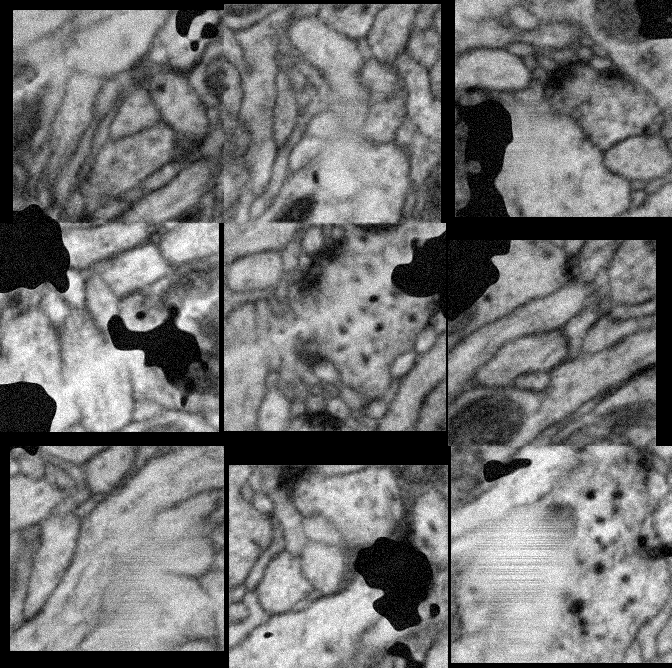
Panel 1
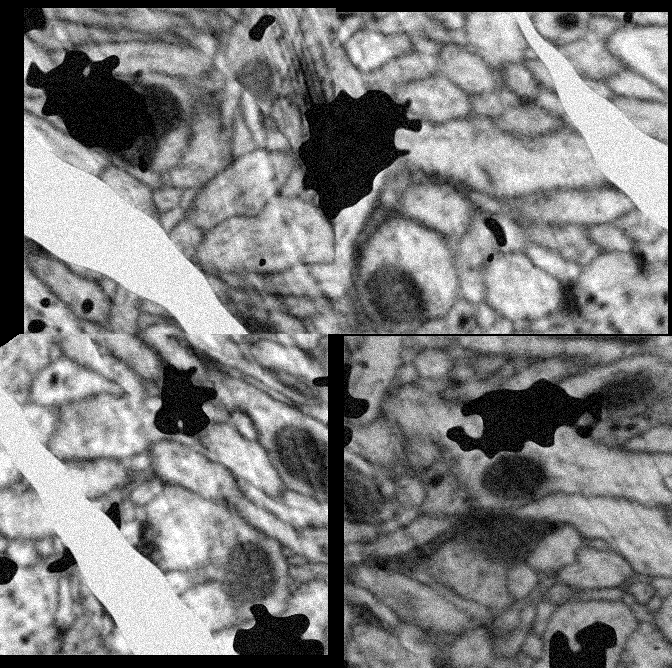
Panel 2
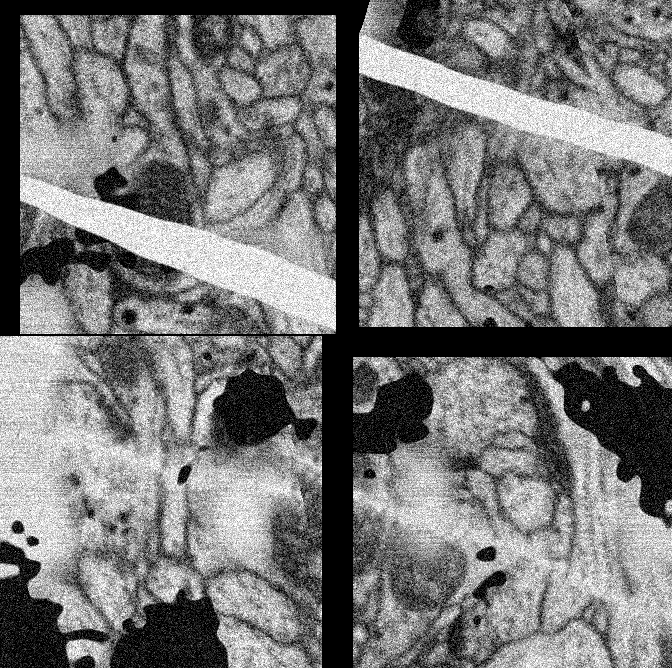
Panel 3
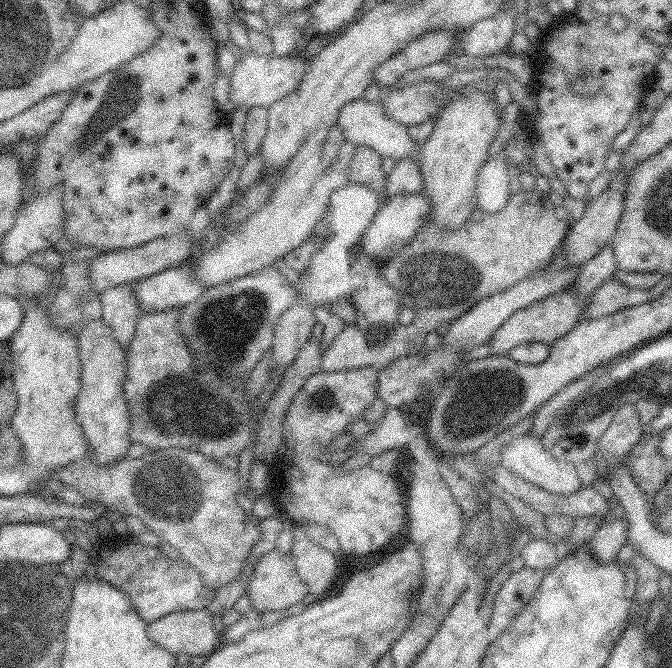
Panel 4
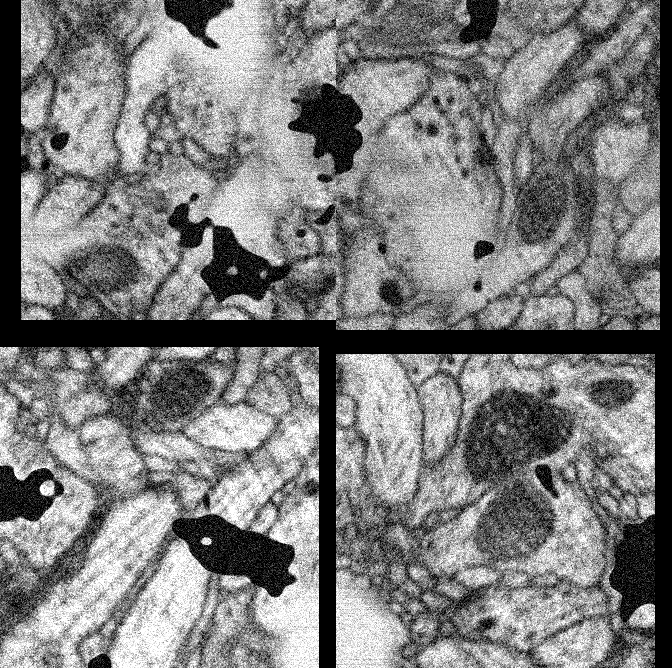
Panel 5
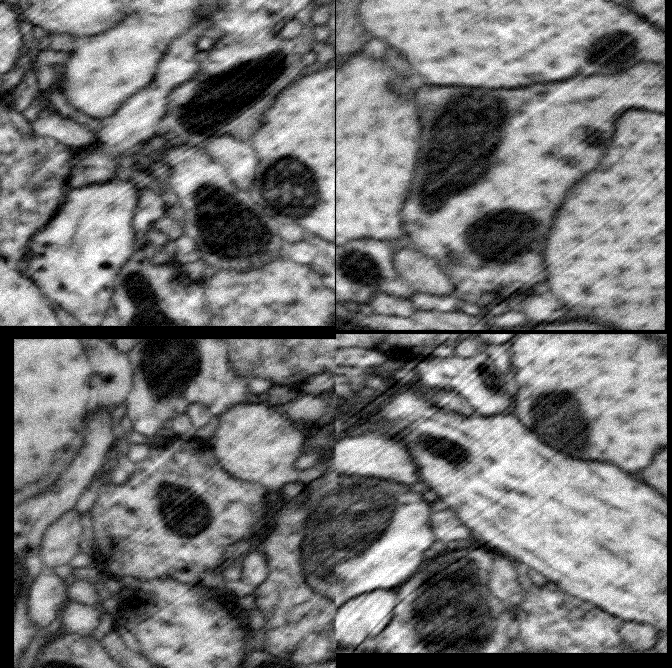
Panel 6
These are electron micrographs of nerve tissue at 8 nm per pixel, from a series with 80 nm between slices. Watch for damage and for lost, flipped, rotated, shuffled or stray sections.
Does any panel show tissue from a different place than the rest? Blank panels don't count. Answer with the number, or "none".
6

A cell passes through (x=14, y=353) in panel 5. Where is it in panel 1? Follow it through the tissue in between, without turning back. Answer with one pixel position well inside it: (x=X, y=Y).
(x=138, y=111)

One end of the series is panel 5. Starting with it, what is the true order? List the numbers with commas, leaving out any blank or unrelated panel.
5, 3, 4, 1, 2

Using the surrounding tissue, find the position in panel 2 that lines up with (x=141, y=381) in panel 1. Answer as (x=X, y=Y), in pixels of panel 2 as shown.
(x=224, y=159)

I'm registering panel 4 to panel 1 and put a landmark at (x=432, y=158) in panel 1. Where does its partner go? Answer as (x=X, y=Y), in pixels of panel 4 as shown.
(x=650, y=588)

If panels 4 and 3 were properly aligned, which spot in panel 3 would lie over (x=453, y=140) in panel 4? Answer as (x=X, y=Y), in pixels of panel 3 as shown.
(x=561, y=179)

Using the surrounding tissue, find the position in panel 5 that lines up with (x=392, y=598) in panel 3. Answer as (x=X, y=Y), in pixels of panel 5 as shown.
(x=477, y=514)

